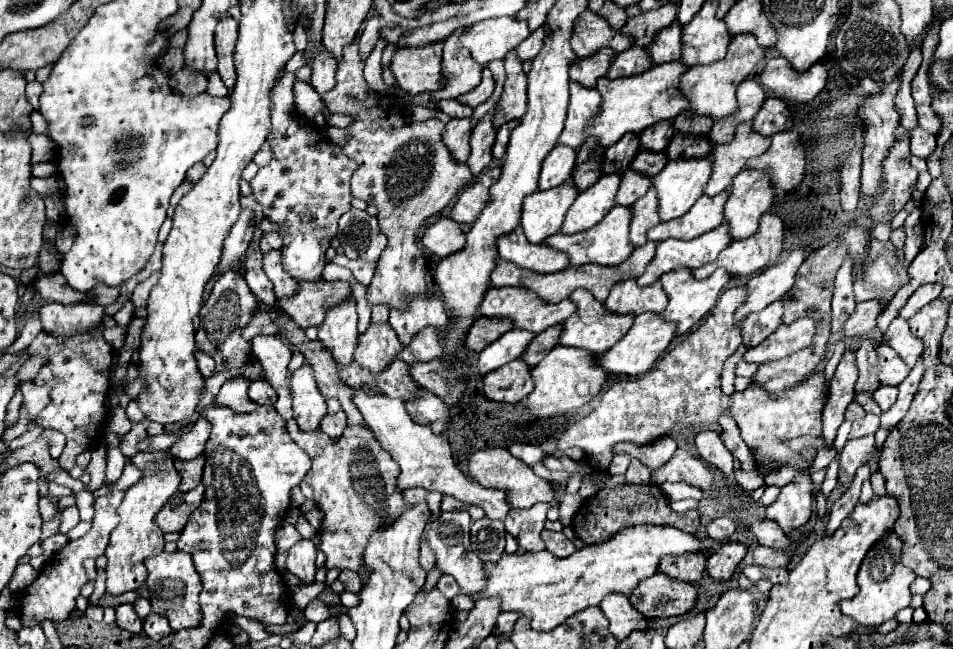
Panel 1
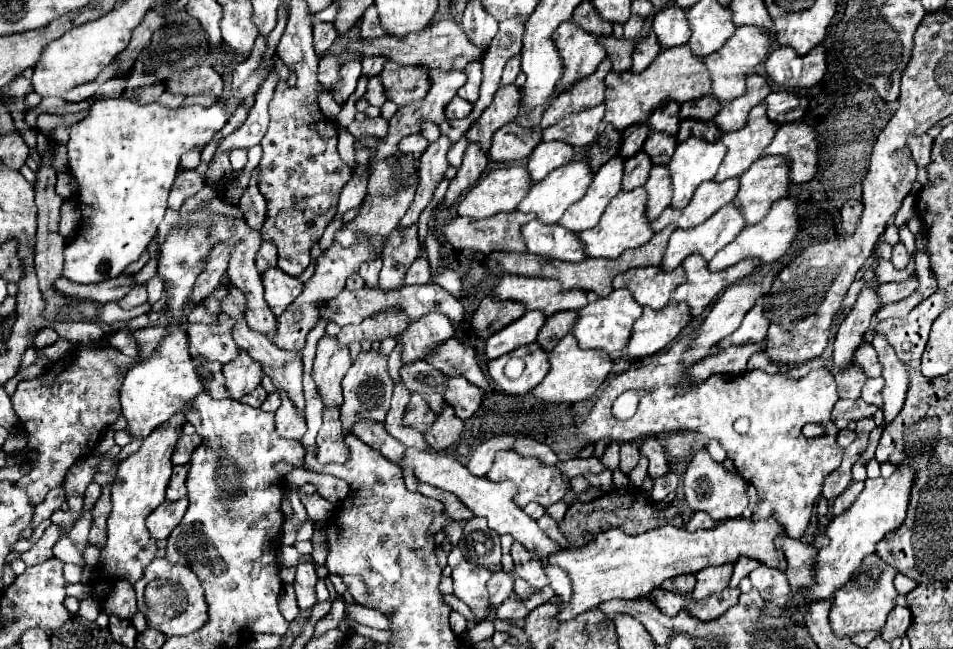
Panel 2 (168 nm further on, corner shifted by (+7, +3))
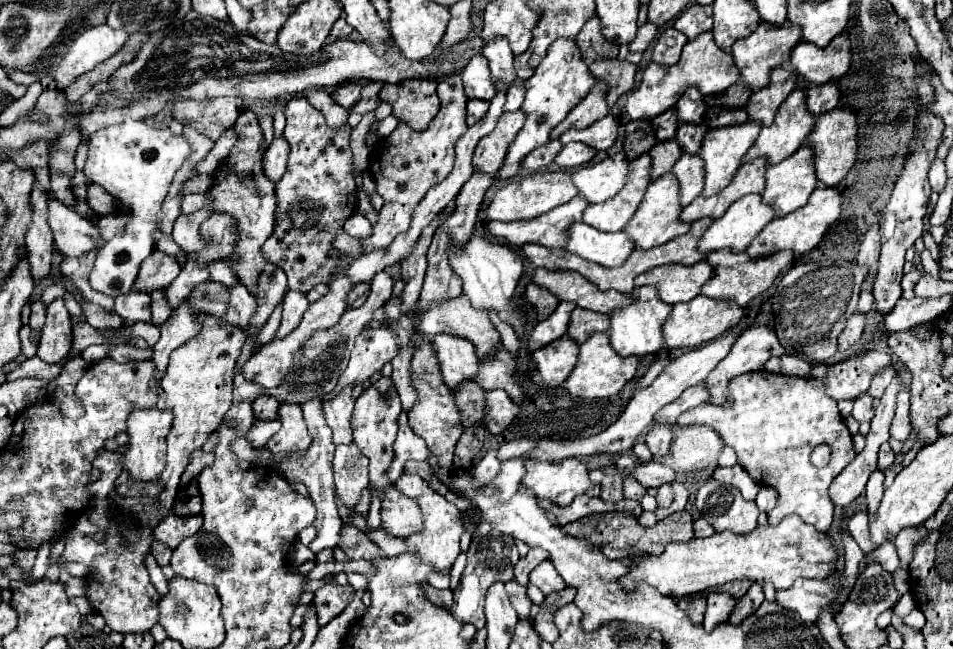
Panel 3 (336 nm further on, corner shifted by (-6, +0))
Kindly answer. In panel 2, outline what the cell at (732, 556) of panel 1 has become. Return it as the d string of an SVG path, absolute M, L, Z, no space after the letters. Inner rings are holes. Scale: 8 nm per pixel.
M719 565L719 567L707 567L697 573L697 585L693 589L693 599L705 599L713 593L723 591L729 585L733 565Z

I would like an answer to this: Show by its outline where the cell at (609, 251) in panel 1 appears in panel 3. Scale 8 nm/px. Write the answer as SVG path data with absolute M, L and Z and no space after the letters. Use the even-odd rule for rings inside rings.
M668 172L648 186L636 214L626 224L624 234L632 240L636 250L650 250L650 248L662 246L662 244L670 242L672 238L686 234L686 230L690 230L690 224L678 222L680 212L682 212L682 208L678 206L678 182L674 182L674 176Z

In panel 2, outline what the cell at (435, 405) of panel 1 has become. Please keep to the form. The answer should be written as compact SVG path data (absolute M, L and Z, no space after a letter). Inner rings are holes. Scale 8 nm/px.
M445 407L443 413L437 417L433 427L425 433L425 439L433 451L443 451L451 447L463 431L463 421L455 417L453 407Z

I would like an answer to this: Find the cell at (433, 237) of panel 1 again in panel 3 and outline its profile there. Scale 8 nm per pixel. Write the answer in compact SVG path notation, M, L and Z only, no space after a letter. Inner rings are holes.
M572 198L570 202L556 206L550 214L532 220L518 222L486 222L488 232L508 246L524 246L524 244L540 244L544 248L562 248L566 242L566 226L570 222L578 222L582 218L588 202L582 198Z

